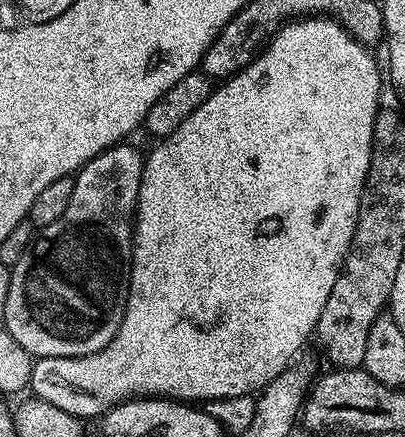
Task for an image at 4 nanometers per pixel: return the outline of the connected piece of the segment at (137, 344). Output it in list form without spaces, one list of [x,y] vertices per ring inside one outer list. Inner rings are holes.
[[[307,16],[294,19],[292,22],[286,22],[276,32],[272,33],[271,43],[258,55],[257,59],[249,63],[241,72],[237,72],[230,76],[228,80],[218,83],[214,87],[212,94],[203,102],[203,106],[196,108],[181,123],[179,130],[175,130],[169,136],[158,139],[154,143],[157,145],[150,150],[149,156],[147,152],[147,155],[144,157],[145,165],[141,171],[141,185],[137,195],[137,211],[133,226],[133,264],[129,267],[127,273],[129,278],[129,297],[127,298],[127,306],[123,314],[123,322],[119,326],[113,341],[106,348],[99,350],[95,354],[60,356],[59,358],[40,357],[34,363],[33,373],[30,376],[31,392],[36,399],[46,400],[51,406],[57,406],[59,410],[72,412],[78,418],[86,418],[85,416],[97,418],[115,407],[116,404],[134,398],[168,398],[178,402],[208,402],[215,399],[235,398],[237,395],[257,394],[265,389],[275,378],[279,378],[279,374],[283,374],[286,368],[294,363],[293,359],[296,358],[297,351],[304,346],[305,339],[308,336],[309,338],[312,337],[316,333],[317,323],[323,312],[323,306],[326,305],[327,298],[331,295],[335,280],[340,276],[341,268],[344,266],[344,258],[348,254],[352,236],[355,234],[356,220],[359,218],[361,195],[363,194],[364,184],[367,182],[368,170],[372,162],[373,131],[375,130],[375,122],[379,113],[379,105],[377,106],[377,103],[381,100],[381,80],[383,84],[382,69],[381,72],[377,69],[377,60],[369,52],[372,51],[366,45],[359,43],[355,37],[349,35],[349,31],[332,18]]]

